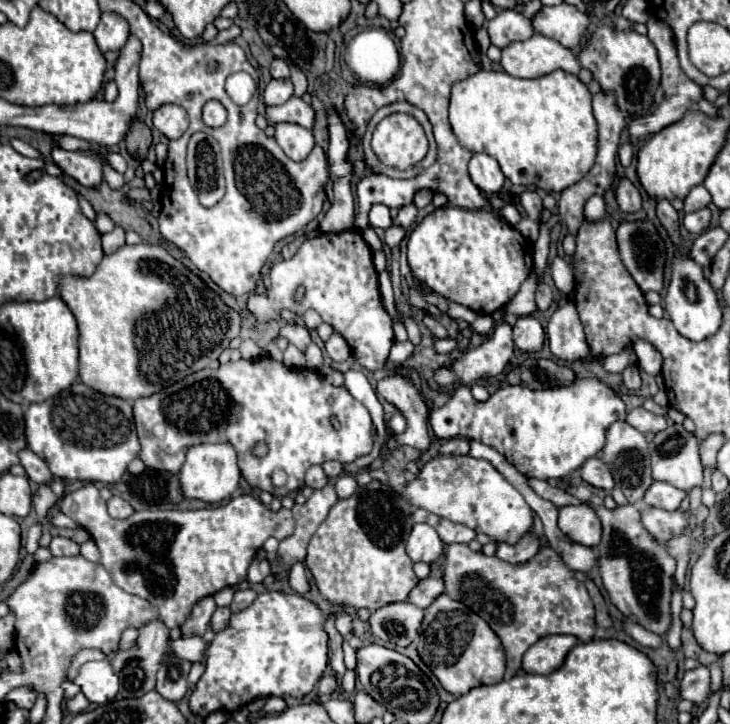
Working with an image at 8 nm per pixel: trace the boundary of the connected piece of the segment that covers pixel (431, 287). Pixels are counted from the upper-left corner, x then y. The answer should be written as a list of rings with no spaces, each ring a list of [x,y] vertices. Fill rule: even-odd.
[[[440,207],[410,233],[408,265],[422,289],[440,293],[480,315],[502,309],[532,271],[532,243],[514,227],[500,223],[492,211]]]

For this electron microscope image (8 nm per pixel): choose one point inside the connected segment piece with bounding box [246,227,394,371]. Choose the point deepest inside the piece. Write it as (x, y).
(341, 283)

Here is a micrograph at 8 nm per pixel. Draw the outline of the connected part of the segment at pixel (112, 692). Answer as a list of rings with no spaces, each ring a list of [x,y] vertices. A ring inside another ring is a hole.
[[[88,661],[80,667],[74,683],[82,689],[88,701],[104,705],[112,701],[118,693],[120,681],[118,675],[112,671],[110,661]]]

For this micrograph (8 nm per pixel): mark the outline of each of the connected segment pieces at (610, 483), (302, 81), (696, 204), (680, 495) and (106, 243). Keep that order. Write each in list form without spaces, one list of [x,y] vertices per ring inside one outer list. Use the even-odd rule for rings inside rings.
[[[590,457],[582,467],[580,467],[580,475],[586,483],[590,483],[592,487],[598,487],[598,489],[606,489],[606,491],[612,491],[614,487],[614,479],[606,467],[606,463],[598,457]]]
[[[289,65],[290,67],[290,79],[292,79],[292,83],[294,83],[294,95],[296,97],[302,97],[304,93],[306,93],[306,77],[304,77],[304,73],[300,71],[300,69],[296,69],[296,66]]]
[[[696,185],[690,189],[688,197],[684,199],[684,211],[690,213],[690,211],[698,211],[702,207],[706,207],[710,203],[710,193],[706,191],[704,185]]]
[[[654,481],[650,485],[650,489],[646,491],[646,495],[642,497],[642,505],[666,509],[666,511],[676,511],[684,497],[686,497],[686,493],[682,489],[676,489],[670,483]]]
[[[114,227],[114,231],[102,235],[102,249],[106,253],[112,253],[112,251],[120,249],[124,243],[126,243],[126,237],[124,237],[124,229],[122,227]]]

